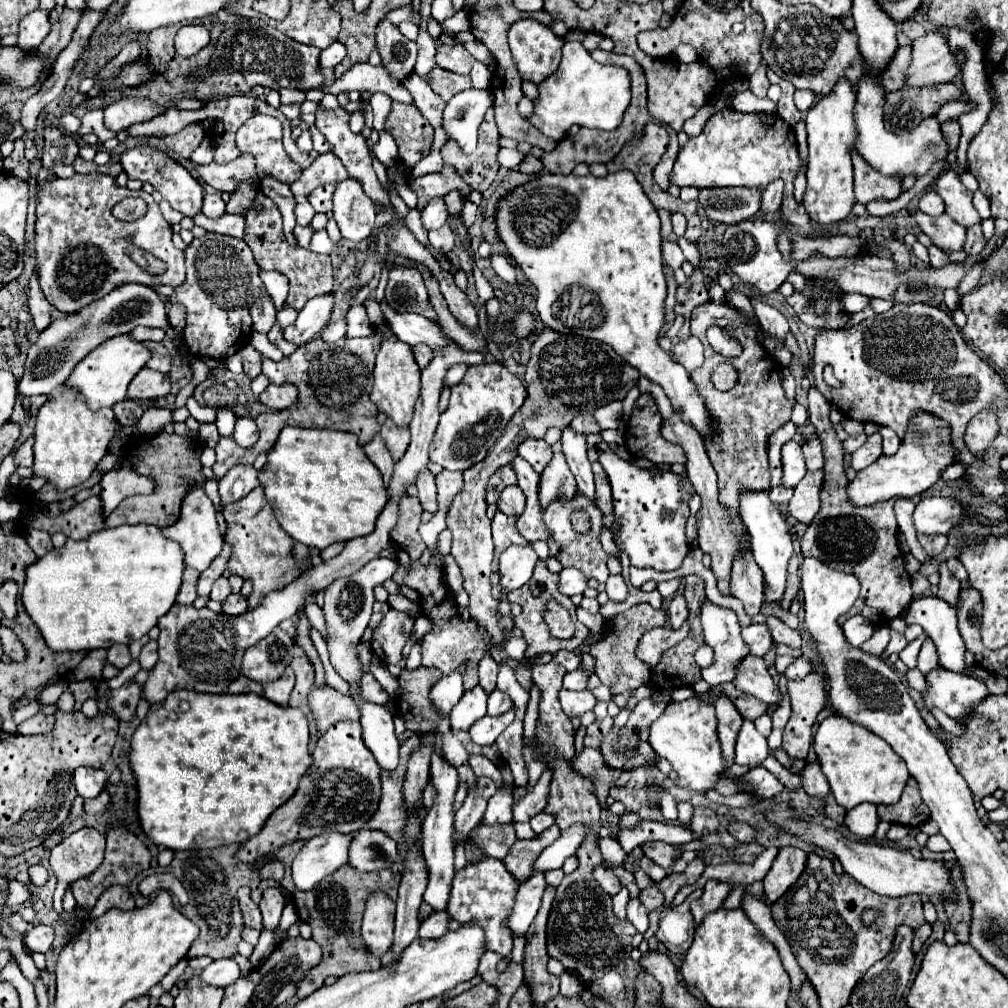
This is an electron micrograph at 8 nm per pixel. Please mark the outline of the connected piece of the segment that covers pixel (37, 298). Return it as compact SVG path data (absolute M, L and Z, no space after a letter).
M36 272L31 276L31 282L29 282L29 312L31 312L33 322L35 322L35 328L37 328L39 332L47 330L47 328L49 328L47 324L51 324L51 322L55 322L55 320L59 320L59 318L65 318L63 312L59 312L57 308L53 308L53 306L45 300L45 296L43 296L43 292L41 292L39 286Z

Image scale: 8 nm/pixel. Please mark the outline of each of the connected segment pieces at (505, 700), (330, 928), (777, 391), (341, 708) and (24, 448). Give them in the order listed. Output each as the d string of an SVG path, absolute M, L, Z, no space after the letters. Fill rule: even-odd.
M493 690L489 694L489 704L487 704L487 714L489 716L499 716L503 712L507 712L513 706L513 702L509 700L509 696L501 690Z
M341 866L335 874L327 876L323 882L319 882L313 890L309 892L295 892L293 904L297 908L297 914L303 922L307 922L313 928L313 940L319 942L323 948L323 960L317 964L313 970L305 974L301 980L295 998L307 998L315 990L323 986L323 980L327 976L345 976L349 972L371 972L381 968L381 960L373 958L365 952L361 938L359 938L359 928L361 928L361 918L365 910L365 902L371 894L383 892L391 900L397 898L397 888L399 888L399 874L393 874L391 870L381 870L381 872L353 872L349 866Z
M707 302L701 308L695 308L691 314L691 334L695 334L707 350L705 364L699 370L695 370L691 374L691 378L697 384L699 392L705 396L711 416L719 422L719 430L717 430L717 438L715 438L717 444L711 442L707 446L707 454L709 454L711 464L717 470L717 476L721 482L719 500L723 504L735 506L735 508L737 508L739 488L755 488L755 490L771 488L769 486L769 464L767 464L767 438L769 438L769 432L775 432L781 424L785 424L791 418L791 408L793 408L793 402L785 398L785 392L781 386L779 364L773 360L773 356L769 352L765 352L757 344L757 330L759 330L759 326L745 328L743 314L735 308L731 308L729 304L719 306L719 304ZM713 324L721 326L723 330L729 330L729 334L735 336L743 346L743 354L739 358L729 358L729 362L739 372L739 382L729 392L719 392L711 382L711 370L721 362L721 356L715 354L715 350L705 340L705 330Z
M323 686L309 692L309 710L317 722L317 730L325 732L339 720L359 720L359 708L349 696L339 696L337 690Z
M27 438L15 452L15 464L31 466L31 462L33 462L33 438Z

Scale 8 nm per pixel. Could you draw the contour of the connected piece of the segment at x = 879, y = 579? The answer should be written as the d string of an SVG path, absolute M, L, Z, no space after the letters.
M811 388L807 394L809 402L809 420L817 430L817 438L821 440L823 446L823 456L825 456L825 478L821 486L821 508L813 522L807 526L807 532L801 536L801 554L805 558L819 558L823 560L829 568L841 570L847 574L857 576L861 582L861 594L853 608L839 620L841 624L849 620L851 616L863 616L867 618L873 626L883 626L889 624L893 618L903 616L905 608L913 600L911 592L911 576L905 570L903 564L903 552L899 548L899 526L893 514L893 502L881 502L865 508L857 508L849 502L845 496L845 484L847 476L843 472L843 450L841 450L841 440L837 438L833 424L829 420L829 408L831 404L825 400L817 388Z

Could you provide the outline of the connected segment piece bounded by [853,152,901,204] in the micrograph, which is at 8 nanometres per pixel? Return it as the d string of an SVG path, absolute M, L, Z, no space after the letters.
M853 152L853 168L855 168L855 200L857 202L867 204L879 198L893 200L901 194L899 180L873 172L873 168L867 168L865 160L861 160L857 152Z

